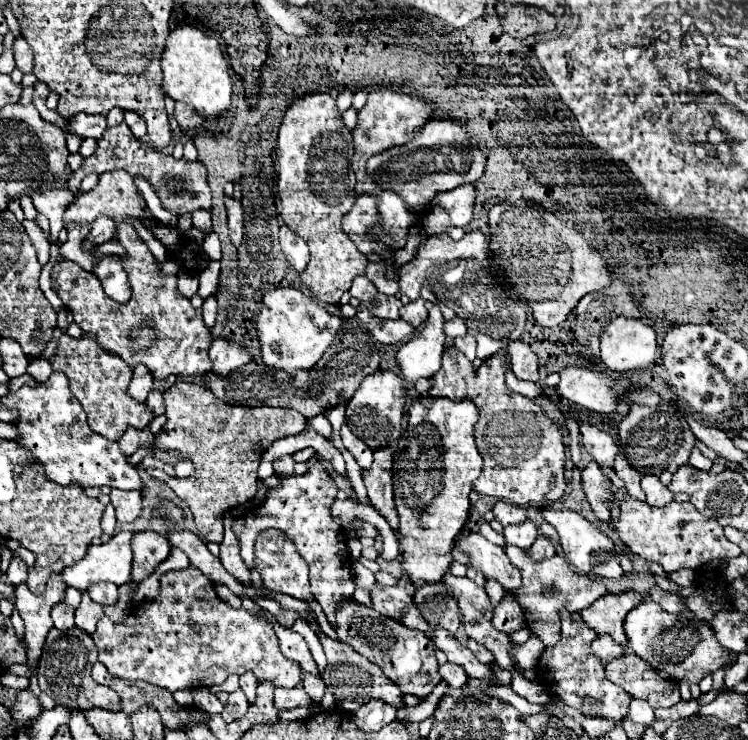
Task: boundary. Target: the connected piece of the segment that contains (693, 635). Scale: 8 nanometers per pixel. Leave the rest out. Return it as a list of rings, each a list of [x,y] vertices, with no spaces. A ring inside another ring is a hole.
[[[644,601],[636,609],[632,609],[626,617],[624,629],[628,635],[630,649],[640,659],[650,663],[652,669],[660,669],[668,673],[672,679],[684,681],[688,685],[700,683],[706,675],[732,663],[732,653],[718,643],[714,629],[706,621],[694,615],[684,617],[666,613],[654,601]]]

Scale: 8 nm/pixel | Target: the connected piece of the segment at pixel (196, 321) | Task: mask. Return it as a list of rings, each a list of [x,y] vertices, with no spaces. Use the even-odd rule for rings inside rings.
[[[122,223],[116,239],[128,249],[128,257],[122,259],[132,285],[132,301],[128,305],[116,305],[116,301],[106,297],[100,281],[90,271],[64,257],[56,259],[52,267],[52,289],[74,315],[74,321],[84,333],[96,333],[98,345],[122,357],[130,367],[148,365],[154,379],[166,379],[170,375],[194,377],[208,373],[208,369],[212,371],[208,349],[214,335],[204,325],[202,311],[194,309],[190,299],[176,291],[176,275],[162,273],[162,265],[132,225]]]

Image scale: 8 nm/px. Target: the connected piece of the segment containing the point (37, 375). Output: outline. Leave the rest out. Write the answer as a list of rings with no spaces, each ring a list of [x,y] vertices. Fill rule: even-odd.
[[[42,359],[42,361],[30,361],[26,373],[28,373],[30,377],[34,377],[38,383],[44,383],[44,381],[52,375],[50,361],[48,361],[48,359]]]

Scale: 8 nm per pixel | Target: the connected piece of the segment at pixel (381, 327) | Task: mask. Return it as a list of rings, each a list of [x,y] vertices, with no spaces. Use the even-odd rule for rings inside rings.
[[[364,305],[358,307],[358,315],[356,315],[366,327],[368,331],[376,337],[376,341],[380,343],[400,343],[404,337],[408,337],[410,333],[414,333],[416,329],[402,321],[402,319],[396,319],[396,321],[388,321],[388,319],[376,319]]]

